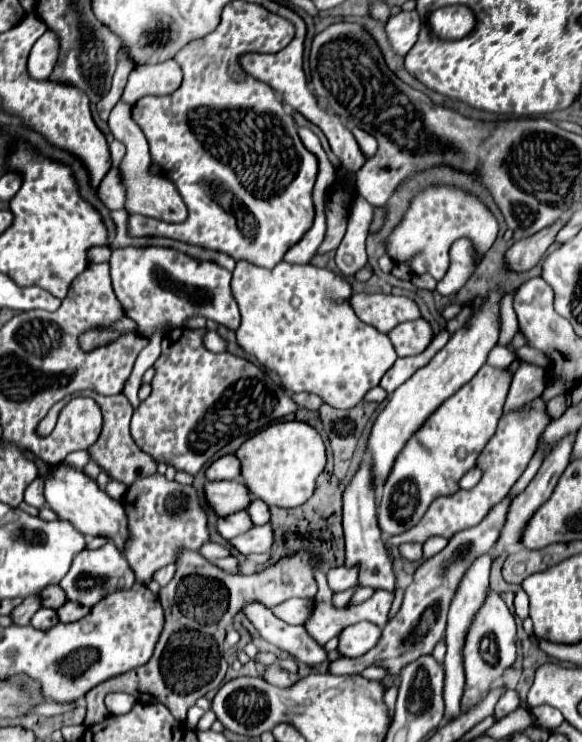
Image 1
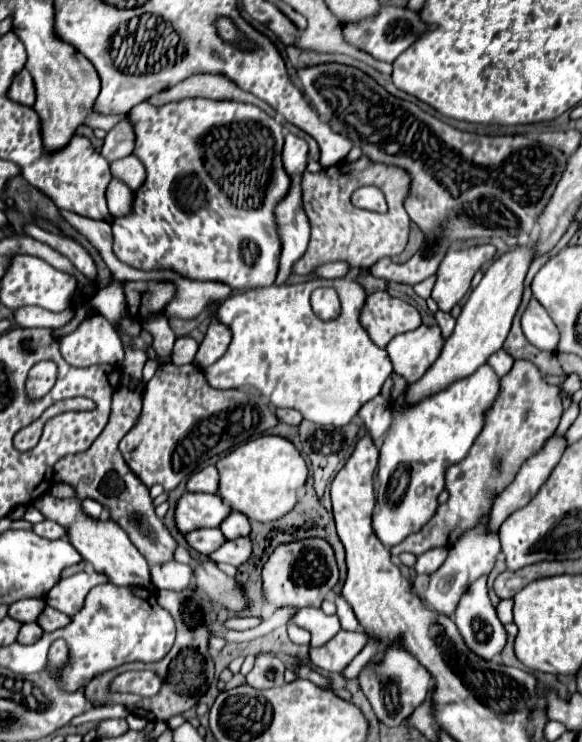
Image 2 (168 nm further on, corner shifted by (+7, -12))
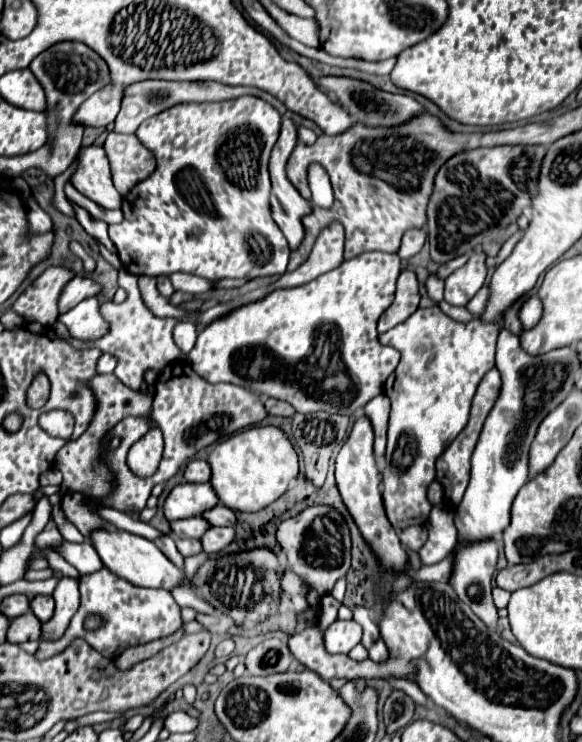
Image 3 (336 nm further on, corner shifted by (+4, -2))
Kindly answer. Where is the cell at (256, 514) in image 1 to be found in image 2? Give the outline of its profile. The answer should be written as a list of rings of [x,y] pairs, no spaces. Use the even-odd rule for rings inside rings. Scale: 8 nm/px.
[[[231,512],[231,514],[223,520],[223,524],[221,524],[219,528],[221,528],[221,532],[225,534],[225,538],[233,540],[233,538],[239,538],[239,536],[249,536],[249,532],[251,532],[251,522],[249,522],[249,518],[241,516],[241,512]]]

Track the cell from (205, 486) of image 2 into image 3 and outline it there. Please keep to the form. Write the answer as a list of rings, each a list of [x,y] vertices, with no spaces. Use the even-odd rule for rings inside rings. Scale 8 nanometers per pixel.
[[[192,460],[184,470],[186,482],[208,482],[210,480],[210,466],[206,460]]]

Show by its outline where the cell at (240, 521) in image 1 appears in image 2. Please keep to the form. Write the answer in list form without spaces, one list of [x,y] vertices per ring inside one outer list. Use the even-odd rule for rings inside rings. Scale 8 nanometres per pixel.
[[[205,528],[205,530],[193,530],[193,532],[189,532],[187,534],[187,542],[197,552],[209,554],[209,552],[217,550],[225,542],[225,536],[221,536],[219,528]]]

